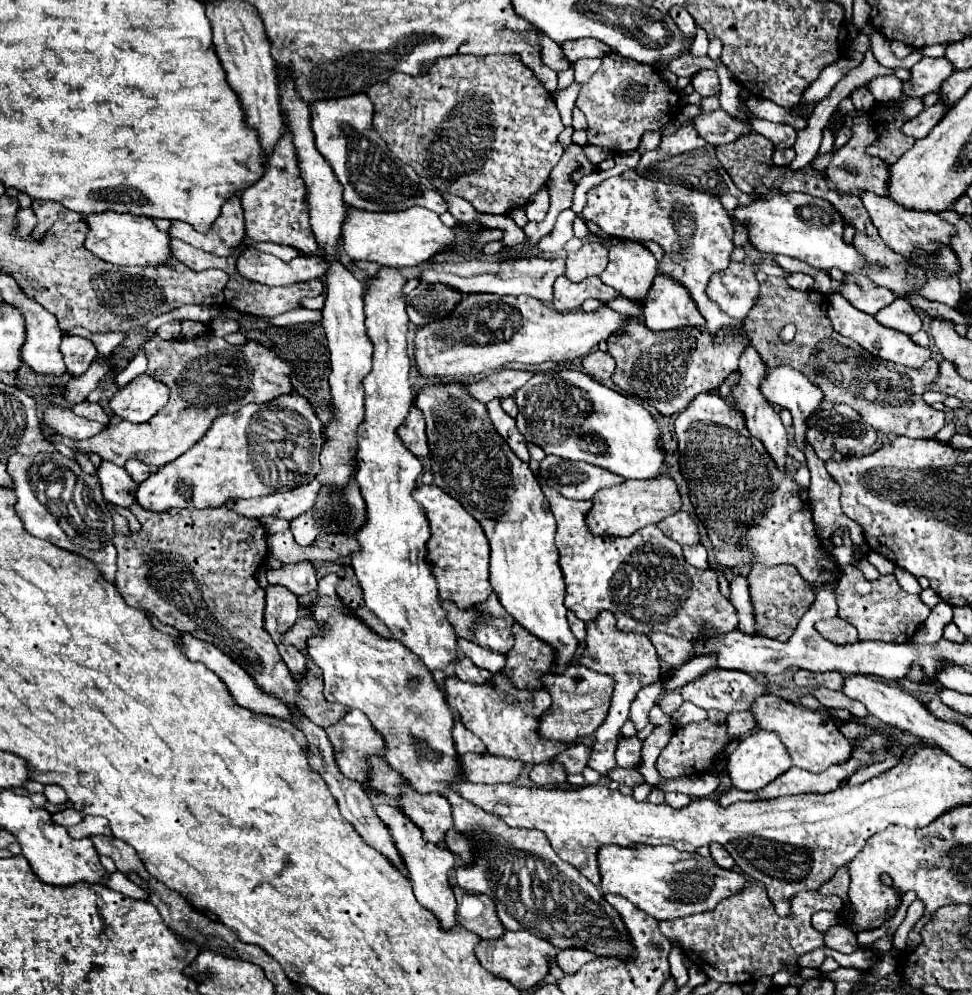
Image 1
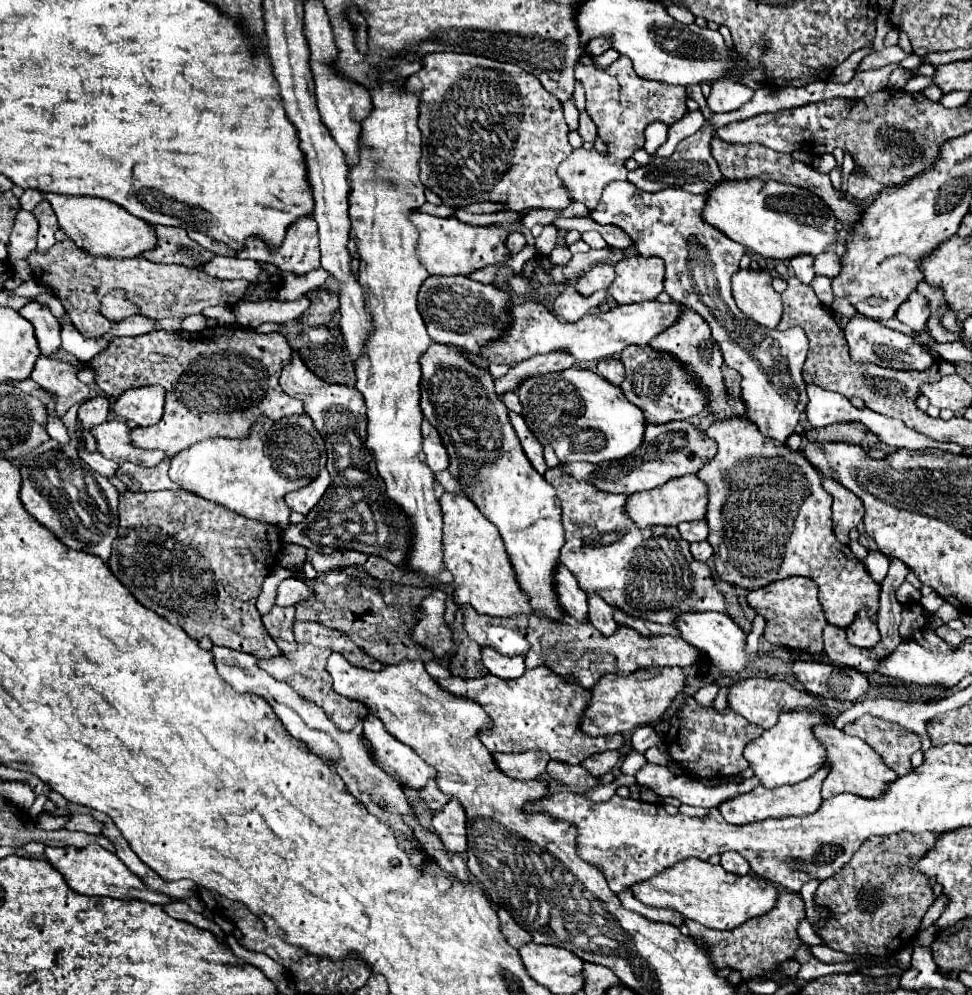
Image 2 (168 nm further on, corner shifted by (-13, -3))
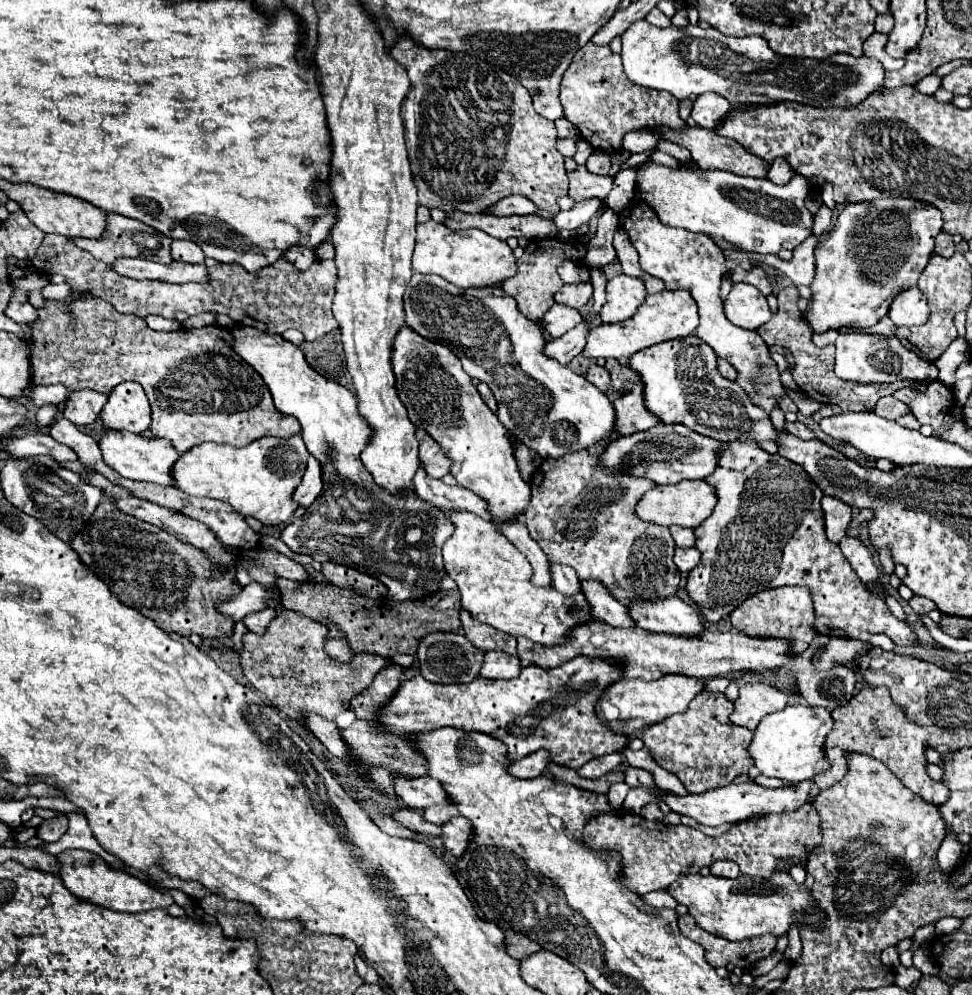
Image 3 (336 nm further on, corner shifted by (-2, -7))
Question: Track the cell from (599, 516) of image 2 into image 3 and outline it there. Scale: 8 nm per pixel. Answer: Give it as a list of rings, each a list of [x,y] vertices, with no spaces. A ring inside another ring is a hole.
[[[586,449],[566,453],[558,459],[544,459],[540,467],[532,475],[532,499],[526,507],[526,527],[530,537],[546,551],[548,559],[556,563],[566,563],[574,567],[580,579],[598,579],[602,581],[610,593],[614,593],[620,603],[626,607],[634,599],[656,599],[666,595],[676,595],[680,573],[674,567],[672,553],[674,553],[674,539],[670,531],[662,525],[642,521],[634,507],[642,499],[642,495],[654,487],[650,479],[634,477],[628,473],[612,473],[606,467],[600,467],[600,455],[592,455]]]

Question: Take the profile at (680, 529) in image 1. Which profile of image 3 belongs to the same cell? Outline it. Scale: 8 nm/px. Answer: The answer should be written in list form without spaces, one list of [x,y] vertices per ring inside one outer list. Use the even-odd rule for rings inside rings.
[[[674,525],[674,527],[670,527],[670,533],[672,533],[674,541],[676,541],[676,547],[694,547],[694,541],[696,541],[694,529]]]

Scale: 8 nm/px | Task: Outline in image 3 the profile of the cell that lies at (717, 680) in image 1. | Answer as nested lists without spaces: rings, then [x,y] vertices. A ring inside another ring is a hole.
[[[746,683],[742,685],[740,697],[734,701],[734,705],[736,709],[730,715],[730,721],[734,725],[756,731],[764,715],[780,711],[788,705],[788,695],[764,683]]]

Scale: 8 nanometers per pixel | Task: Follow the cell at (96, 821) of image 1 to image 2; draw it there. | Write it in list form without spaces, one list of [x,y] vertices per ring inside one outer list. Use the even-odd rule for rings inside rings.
[[[75,815],[75,817],[69,817],[65,829],[85,831],[85,833],[91,833],[91,835],[99,835],[99,833],[103,831],[103,823],[95,821],[95,819],[89,817],[89,815]]]

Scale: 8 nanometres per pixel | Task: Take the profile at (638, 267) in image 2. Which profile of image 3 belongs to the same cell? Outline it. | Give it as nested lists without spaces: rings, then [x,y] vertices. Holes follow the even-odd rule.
[[[618,275],[606,287],[606,303],[600,309],[602,323],[622,323],[630,319],[646,297],[644,283],[636,277]]]

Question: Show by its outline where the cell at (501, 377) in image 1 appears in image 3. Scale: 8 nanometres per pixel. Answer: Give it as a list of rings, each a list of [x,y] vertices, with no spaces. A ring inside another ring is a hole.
[[[582,321],[580,325],[570,329],[564,337],[546,343],[546,355],[550,355],[552,359],[556,359],[562,365],[568,365],[576,355],[582,353],[588,333],[590,333],[590,325]]]

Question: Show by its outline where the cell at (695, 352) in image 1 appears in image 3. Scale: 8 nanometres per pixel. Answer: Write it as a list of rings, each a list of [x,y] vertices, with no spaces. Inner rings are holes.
[[[606,359],[604,365],[612,377],[606,397],[616,409],[614,431],[618,435],[632,435],[658,425],[658,419],[642,405],[642,381],[630,367],[618,367],[616,359]]]

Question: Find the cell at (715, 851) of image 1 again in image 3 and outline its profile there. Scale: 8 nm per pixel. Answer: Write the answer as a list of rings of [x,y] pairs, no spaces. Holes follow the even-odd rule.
[[[716,861],[710,871],[716,875],[716,877],[726,877],[726,879],[736,879],[740,875],[740,869],[736,863],[730,863],[730,861]]]

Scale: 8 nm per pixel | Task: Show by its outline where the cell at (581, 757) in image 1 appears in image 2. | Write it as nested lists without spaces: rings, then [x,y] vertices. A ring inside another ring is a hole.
[[[603,751],[603,753],[595,753],[595,755],[589,755],[581,767],[585,767],[591,775],[599,777],[603,773],[609,773],[613,767],[617,767],[619,763],[619,751]]]

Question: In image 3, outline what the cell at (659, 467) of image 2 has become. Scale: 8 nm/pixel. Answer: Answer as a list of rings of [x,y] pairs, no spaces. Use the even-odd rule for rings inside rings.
[[[654,425],[648,431],[634,433],[628,437],[616,437],[614,443],[604,451],[602,465],[612,471],[630,471],[632,475],[646,477],[656,485],[674,485],[684,479],[706,479],[718,465],[718,455],[726,445],[702,437],[682,425]]]

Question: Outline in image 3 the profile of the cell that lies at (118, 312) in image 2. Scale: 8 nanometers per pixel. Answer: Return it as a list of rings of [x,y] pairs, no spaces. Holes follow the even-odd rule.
[[[72,297],[72,299],[60,299],[60,301],[44,301],[44,307],[38,309],[38,319],[34,323],[30,323],[30,343],[32,343],[32,383],[34,385],[52,385],[52,383],[62,383],[66,389],[74,391],[74,389],[94,389],[98,393],[110,395],[110,391],[122,383],[122,381],[136,381],[144,387],[146,395],[151,406],[151,425],[150,431],[154,437],[158,439],[168,439],[172,441],[174,449],[182,455],[188,449],[204,443],[204,441],[214,441],[214,443],[222,443],[222,445],[232,445],[232,447],[246,447],[252,441],[260,439],[260,437],[280,437],[280,439],[288,439],[292,435],[300,435],[302,427],[298,423],[298,419],[282,415],[276,411],[274,403],[272,403],[272,395],[266,387],[266,383],[262,381],[262,377],[234,351],[230,351],[230,331],[222,329],[222,327],[200,327],[200,329],[178,329],[178,331],[152,331],[146,321],[142,317],[136,315],[122,315],[118,311],[114,311],[114,307],[110,307],[110,303],[94,297],[94,299],[82,299],[82,297]]]

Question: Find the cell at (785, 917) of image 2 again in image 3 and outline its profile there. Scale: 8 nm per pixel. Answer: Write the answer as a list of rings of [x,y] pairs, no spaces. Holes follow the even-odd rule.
[[[688,913],[678,919],[678,927],[680,927],[682,935],[686,935],[688,939],[692,939],[704,947],[704,951],[710,955],[710,965],[714,969],[726,967],[728,963],[732,967],[748,969],[776,949],[774,935],[762,935],[762,937],[744,939],[744,941],[718,939],[706,931],[702,931],[702,927],[698,927],[694,917]]]

